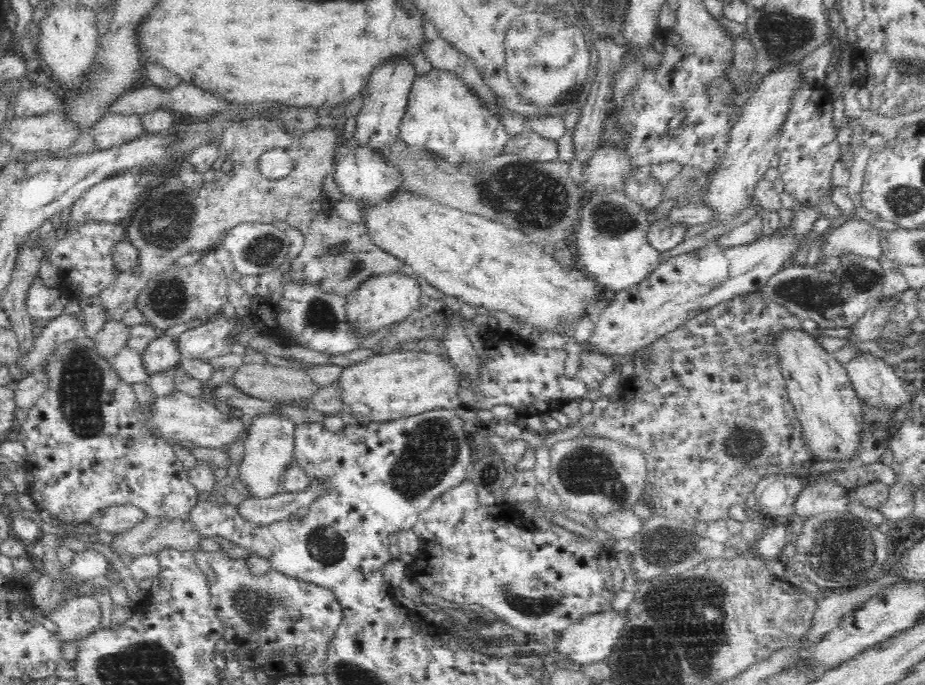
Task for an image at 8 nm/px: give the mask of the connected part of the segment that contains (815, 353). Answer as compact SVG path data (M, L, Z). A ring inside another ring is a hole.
M808 328L786 332L776 344L789 399L803 429L806 461L857 464L856 456L860 452L864 432L863 402L851 385L845 365L822 348L809 334Z

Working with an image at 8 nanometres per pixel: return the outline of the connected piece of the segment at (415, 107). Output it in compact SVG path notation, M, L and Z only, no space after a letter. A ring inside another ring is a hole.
M436 70L416 75L399 138L407 146L423 147L450 164L476 164L503 154L512 136L504 123L481 105L481 100L453 72Z

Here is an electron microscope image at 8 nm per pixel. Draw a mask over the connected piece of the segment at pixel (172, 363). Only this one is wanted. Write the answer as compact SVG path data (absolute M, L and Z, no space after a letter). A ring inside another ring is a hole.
M175 332L160 333L144 352L142 362L148 376L179 366L181 356L176 347Z

